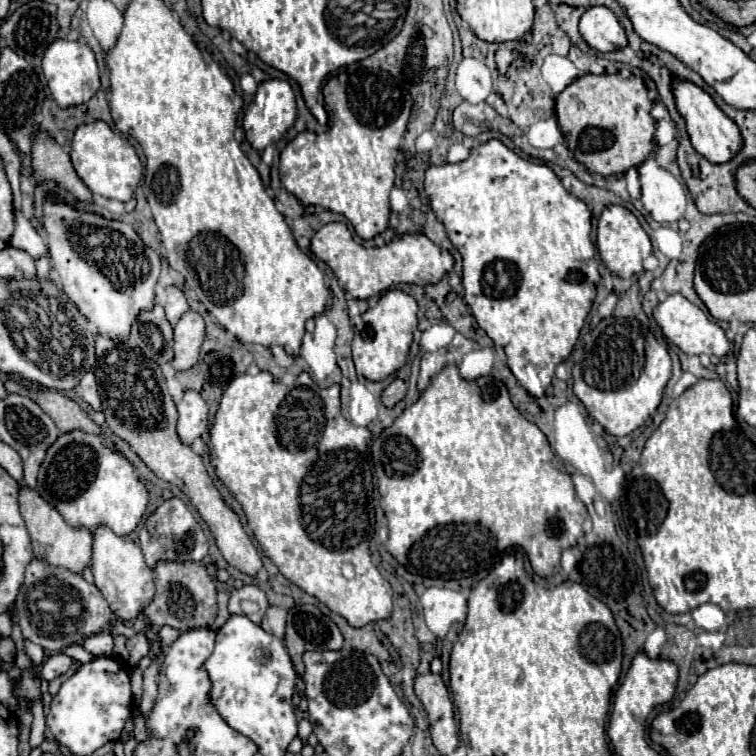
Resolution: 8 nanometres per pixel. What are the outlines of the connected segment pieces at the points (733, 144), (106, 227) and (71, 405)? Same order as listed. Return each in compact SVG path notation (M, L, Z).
M679 79L673 81L673 93L675 93L677 109L687 123L687 133L695 151L699 151L711 163L717 163L717 165L729 163L741 151L741 145L743 145L743 137L737 123L731 121L703 89L699 89L689 81L679 81Z
M47 197L45 201L43 229L49 237L53 271L57 271L67 297L73 299L79 311L85 315L89 333L93 338L102 335L119 343L127 343L131 325L137 321L139 313L153 309L155 285L161 273L161 257L153 249L145 247L145 243L131 225L121 221L107 221L99 215L77 211L65 203L55 203L51 197Z
M11 379L5 381L5 389L7 389L7 393L31 397L43 411L47 411L47 415L57 423L61 433L71 433L73 429L81 429L85 433L101 435L101 427L97 423L93 423L89 419L89 415L75 401L71 401L69 397L65 397L59 391L39 389L35 393L31 393L27 387L23 387Z

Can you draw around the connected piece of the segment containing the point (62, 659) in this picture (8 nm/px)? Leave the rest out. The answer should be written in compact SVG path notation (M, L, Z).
M65 653L51 655L51 657L47 659L47 663L43 665L43 673L41 673L41 675L43 675L43 679L51 681L51 679L63 675L63 673L73 665L73 663L75 663L75 659L69 657L69 655L65 655Z

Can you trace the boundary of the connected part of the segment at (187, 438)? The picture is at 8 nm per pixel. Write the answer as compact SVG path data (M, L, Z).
M187 391L183 401L177 405L177 411L179 411L177 433L185 445L191 445L195 439L207 433L209 409L197 391Z

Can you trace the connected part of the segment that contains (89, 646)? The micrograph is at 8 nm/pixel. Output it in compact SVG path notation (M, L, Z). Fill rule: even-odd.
M109 633L91 635L83 641L83 647L93 653L95 657L111 657L113 655L113 639Z

